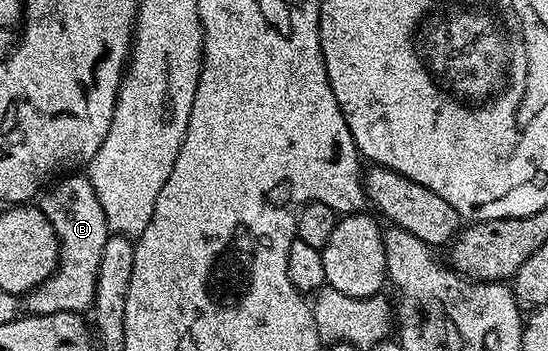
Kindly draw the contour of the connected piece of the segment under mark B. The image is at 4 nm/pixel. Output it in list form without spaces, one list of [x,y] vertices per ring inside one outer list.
[[[64,175],[43,190],[38,204],[58,235],[60,261],[43,283],[23,294],[23,308],[32,315],[83,314],[91,310],[94,303],[98,263],[102,263],[102,251],[110,235],[102,203],[98,203],[98,195],[94,195],[94,187],[88,182],[87,176]]]

